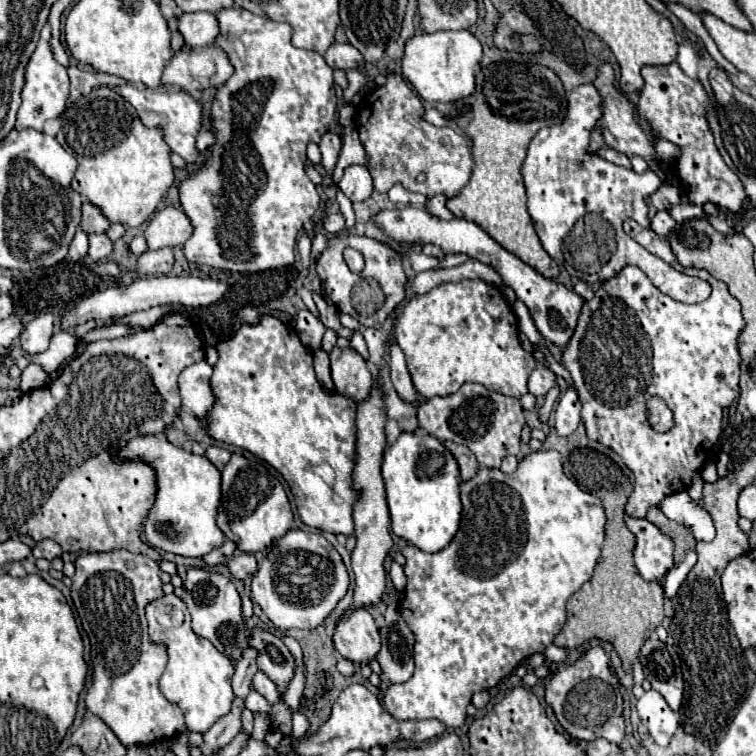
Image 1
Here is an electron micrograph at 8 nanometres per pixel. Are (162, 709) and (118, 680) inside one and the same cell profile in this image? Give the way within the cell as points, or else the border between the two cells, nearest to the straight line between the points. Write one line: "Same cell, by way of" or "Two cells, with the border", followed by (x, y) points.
Same cell, by way of (129, 700)

